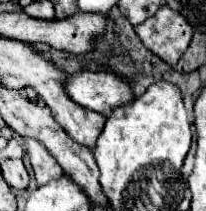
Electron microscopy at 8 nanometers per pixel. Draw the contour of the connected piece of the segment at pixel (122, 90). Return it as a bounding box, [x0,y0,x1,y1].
[64,71,134,113]

